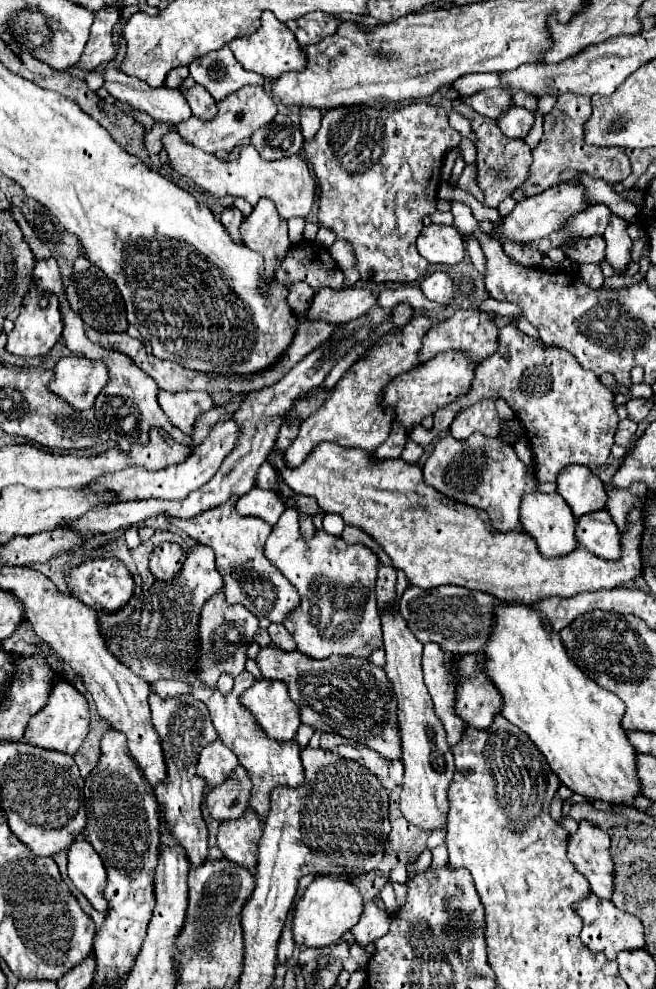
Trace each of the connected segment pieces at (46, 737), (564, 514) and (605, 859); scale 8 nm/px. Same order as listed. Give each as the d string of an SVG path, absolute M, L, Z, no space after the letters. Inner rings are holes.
M58 677L52 685L50 699L48 699L46 707L30 719L26 733L24 733L24 741L30 745L36 745L36 747L42 747L42 749L74 755L78 751L78 747L82 745L84 737L88 735L88 729L90 729L88 701L70 681Z
M558 493L526 495L522 499L522 507L520 507L520 521L524 525L524 531L536 539L538 551L542 553L542 557L562 557L562 555L572 553L578 547L578 539L574 535L576 519L574 519L570 507L566 505L566 501L562 501L562 497Z
M588 821L580 823L580 829L570 835L568 845L570 861L588 879L590 889L600 899L612 899L612 859L608 833L592 827Z

